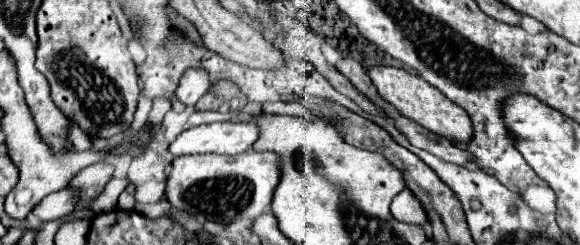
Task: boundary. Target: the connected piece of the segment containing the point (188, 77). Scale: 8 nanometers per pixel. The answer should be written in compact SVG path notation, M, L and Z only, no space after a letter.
M198 66L196 70L186 70L180 78L180 86L176 90L176 96L180 102L184 102L186 106L194 106L198 102L198 98L212 86L210 82L210 74L206 68Z

